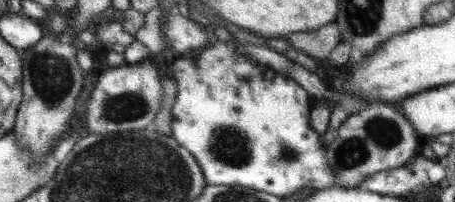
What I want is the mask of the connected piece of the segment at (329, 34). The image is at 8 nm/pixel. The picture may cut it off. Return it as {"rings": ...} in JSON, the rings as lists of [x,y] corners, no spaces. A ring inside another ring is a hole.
{"rings":[[[333,21],[317,29],[291,33],[283,38],[293,46],[291,48],[305,51],[320,61],[327,58],[340,41],[343,41],[338,29],[339,26]]]}

